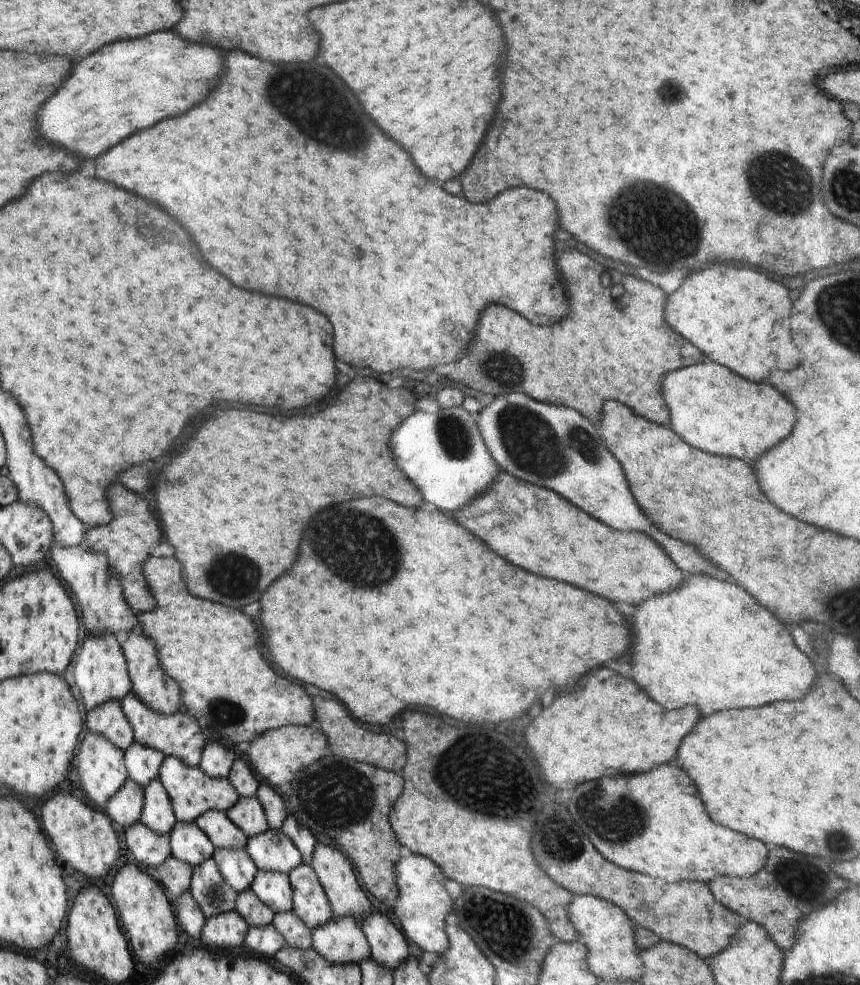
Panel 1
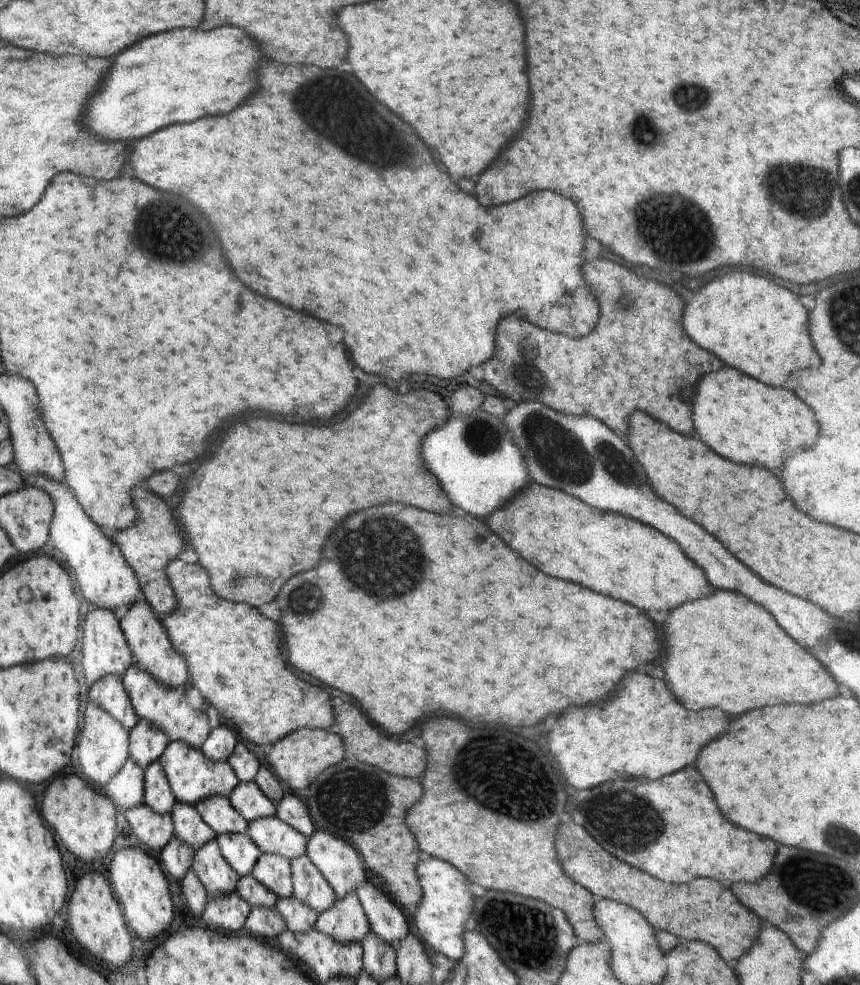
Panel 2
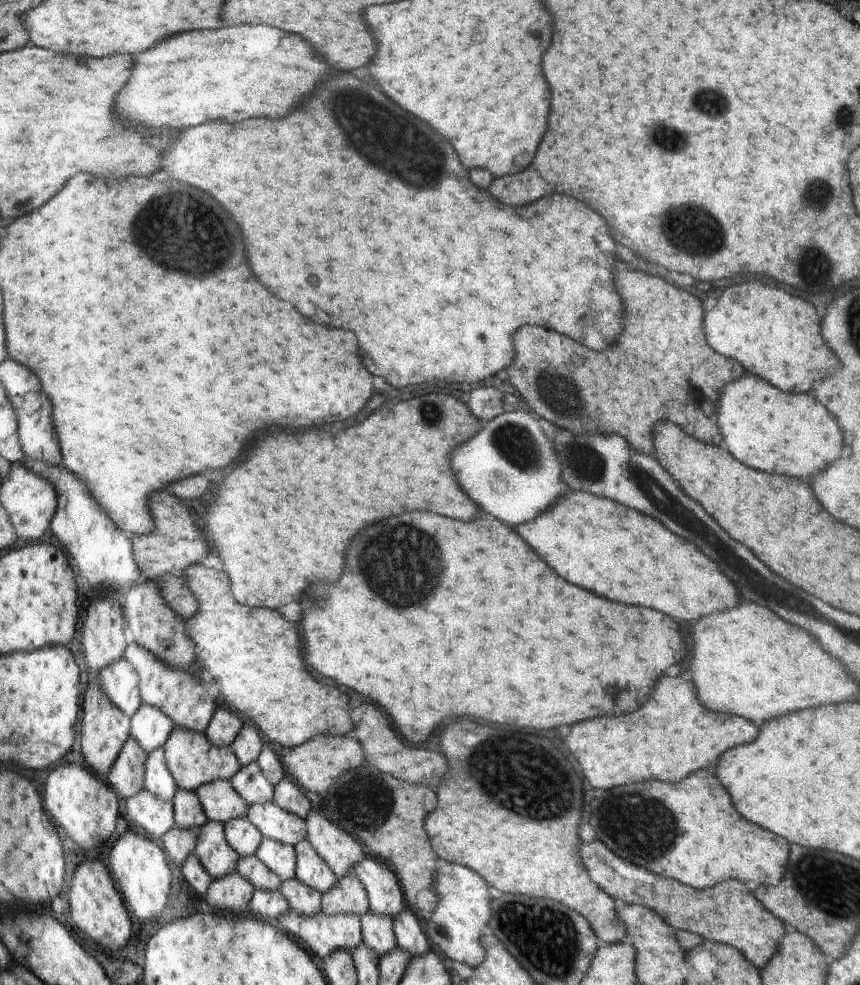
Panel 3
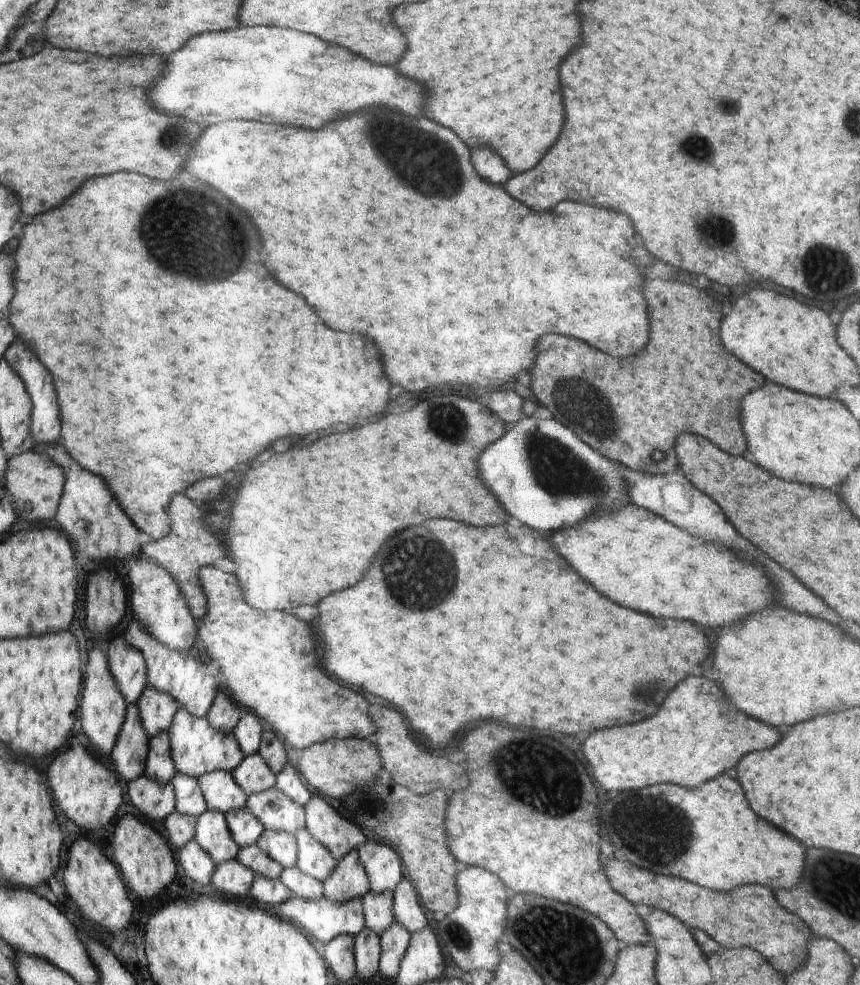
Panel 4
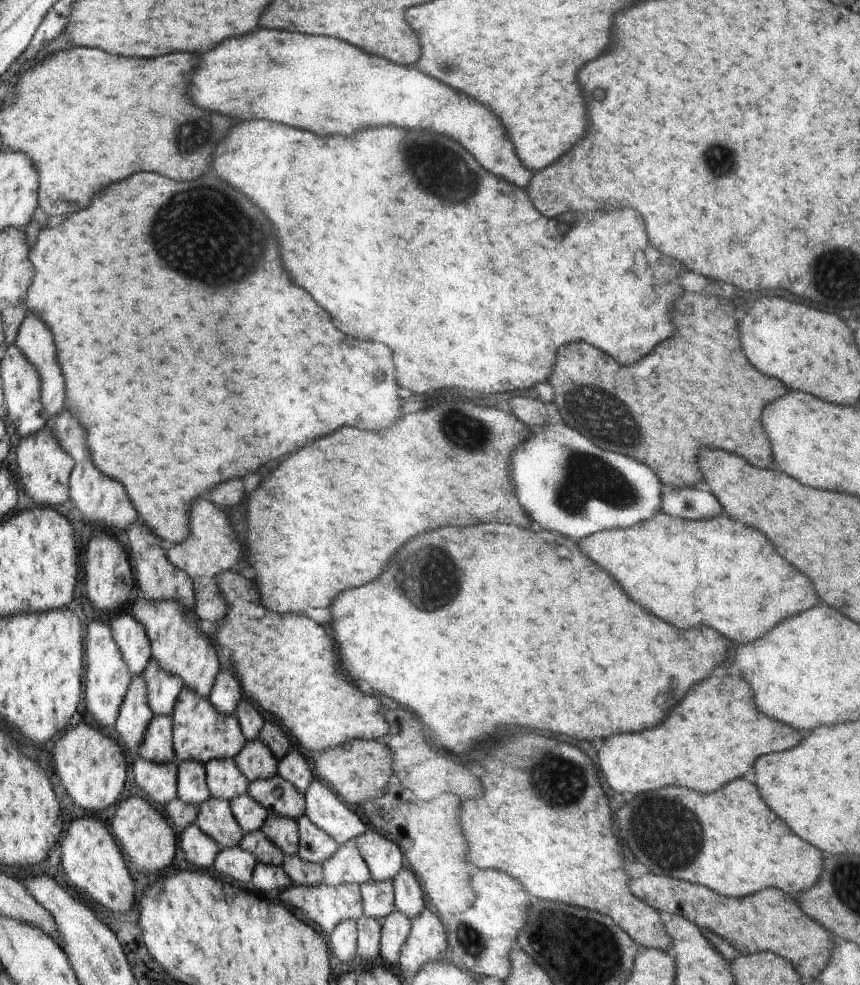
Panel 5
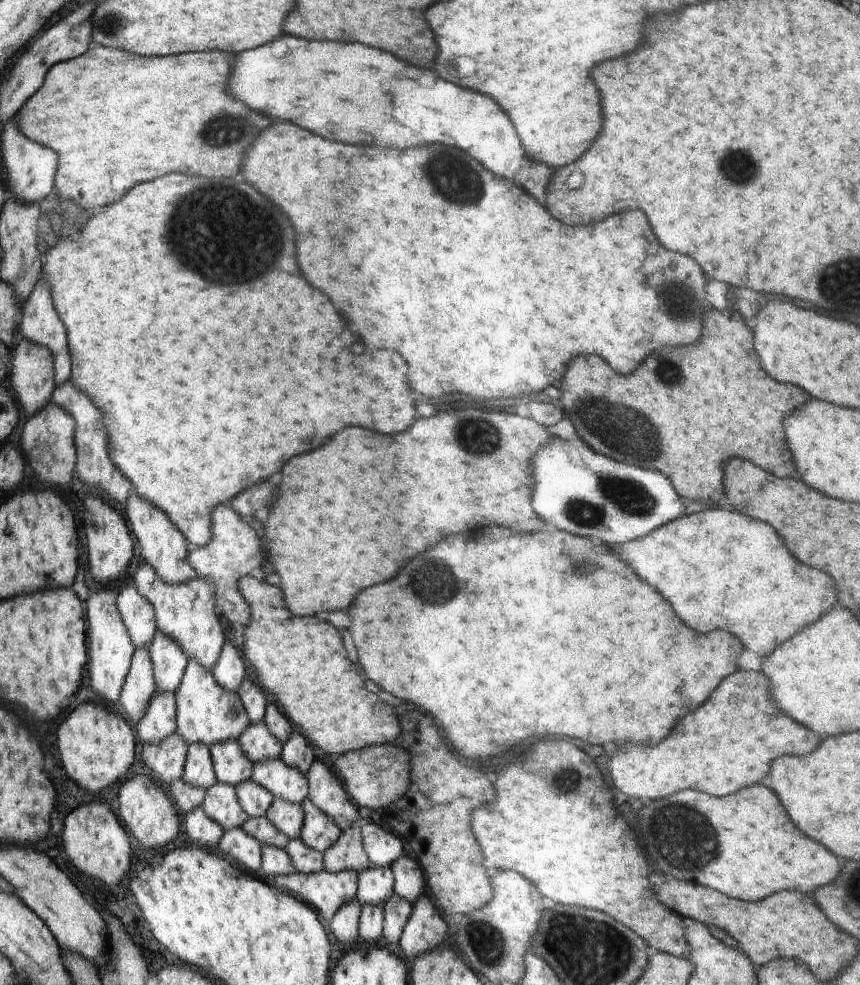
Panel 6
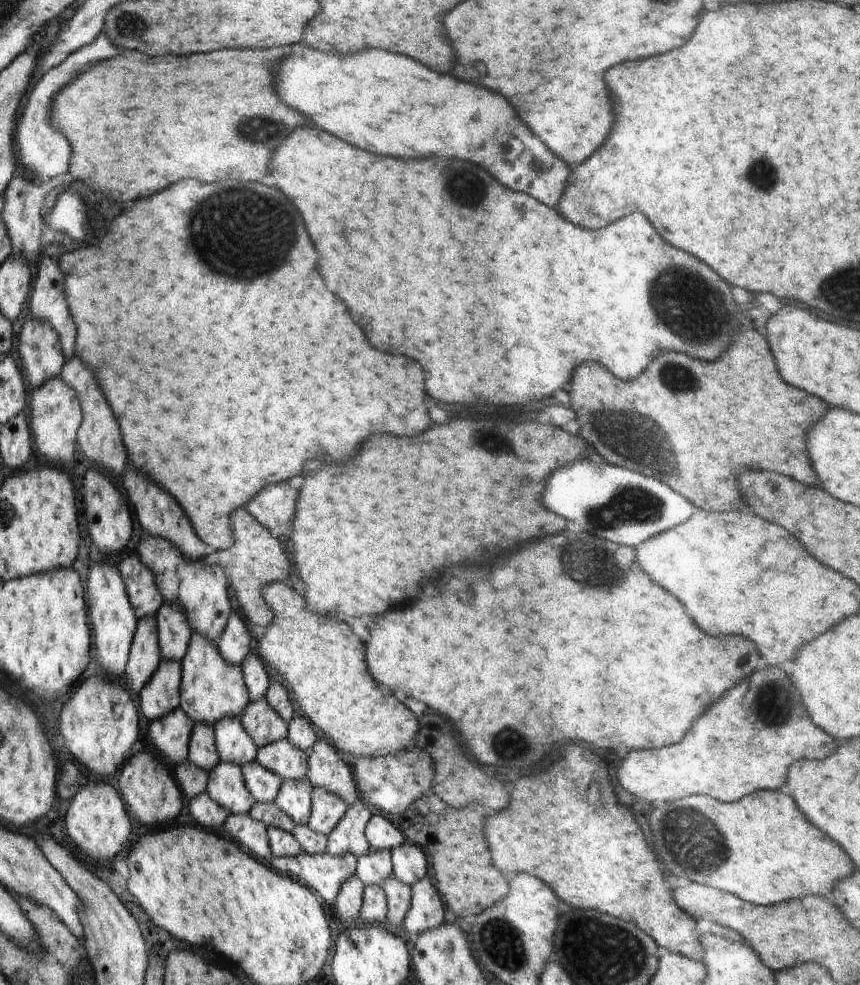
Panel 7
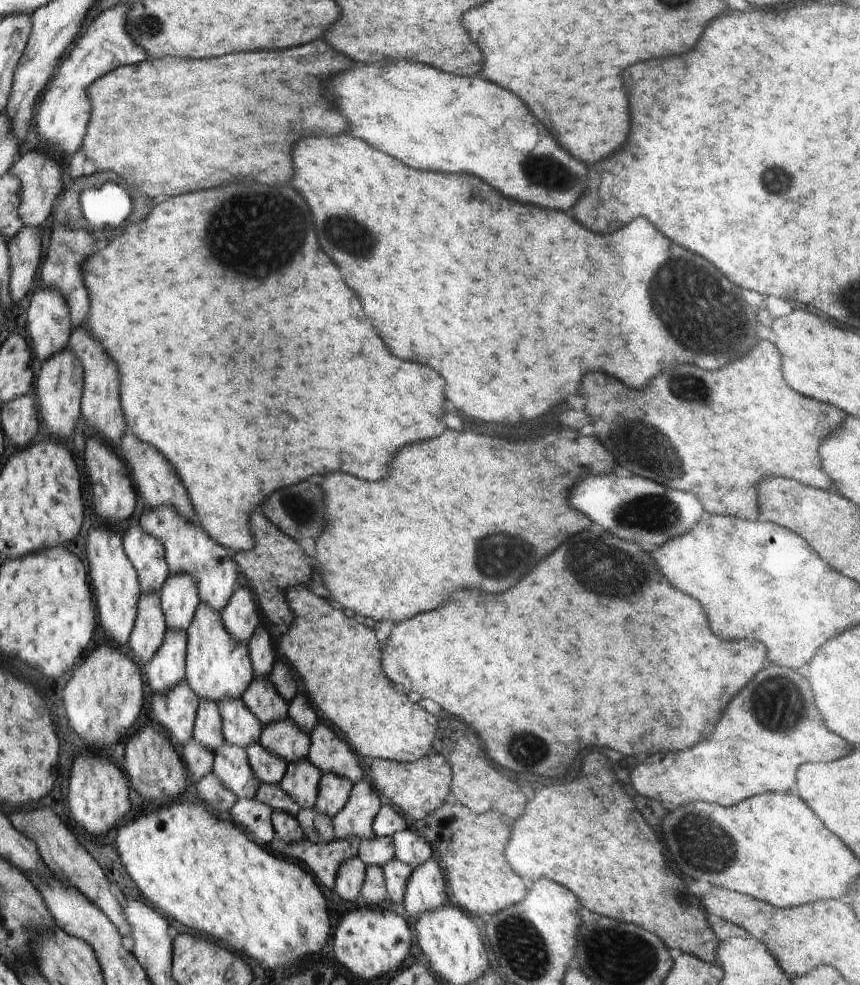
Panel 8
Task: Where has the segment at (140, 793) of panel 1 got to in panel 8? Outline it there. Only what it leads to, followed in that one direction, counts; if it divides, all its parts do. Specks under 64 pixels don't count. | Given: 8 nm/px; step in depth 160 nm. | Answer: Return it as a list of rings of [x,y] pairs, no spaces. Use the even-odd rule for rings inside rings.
[[[158,591],[142,594],[130,640],[127,642],[137,661],[146,666],[162,646],[167,629],[161,607],[161,594]]]

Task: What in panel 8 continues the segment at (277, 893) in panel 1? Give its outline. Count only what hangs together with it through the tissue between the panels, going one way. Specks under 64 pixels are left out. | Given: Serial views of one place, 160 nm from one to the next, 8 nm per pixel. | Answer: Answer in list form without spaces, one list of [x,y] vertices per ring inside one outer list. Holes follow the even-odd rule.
[[[308,758],[287,764],[286,774],[279,782],[301,809],[312,808],[317,801],[317,792],[322,772]]]

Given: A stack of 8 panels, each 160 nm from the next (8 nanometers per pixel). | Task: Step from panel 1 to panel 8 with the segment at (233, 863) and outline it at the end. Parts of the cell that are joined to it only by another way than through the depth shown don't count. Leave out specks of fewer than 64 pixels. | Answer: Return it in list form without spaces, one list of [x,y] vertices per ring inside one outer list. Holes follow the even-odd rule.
[[[260,742],[247,746],[248,762],[261,783],[279,784],[287,771],[287,760],[266,750]]]

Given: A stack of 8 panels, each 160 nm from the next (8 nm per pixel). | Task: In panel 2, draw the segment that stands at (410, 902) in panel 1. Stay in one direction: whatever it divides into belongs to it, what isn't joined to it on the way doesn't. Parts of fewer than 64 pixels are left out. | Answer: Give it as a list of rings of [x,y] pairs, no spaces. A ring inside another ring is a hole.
[[[424,851],[419,852],[420,860],[416,867],[416,874],[422,887],[423,897],[414,913],[413,923],[420,937],[436,952],[460,960],[465,953],[463,934],[466,932],[464,924],[473,912],[472,891],[467,878],[449,862],[434,858]]]

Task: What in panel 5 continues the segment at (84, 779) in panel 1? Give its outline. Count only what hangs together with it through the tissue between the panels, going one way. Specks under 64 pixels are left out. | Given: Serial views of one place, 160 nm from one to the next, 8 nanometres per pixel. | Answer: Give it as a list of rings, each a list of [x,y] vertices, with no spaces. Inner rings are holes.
[[[94,620],[88,626],[87,638],[87,688],[85,704],[86,711],[90,712],[100,726],[112,726],[115,724],[124,695],[130,688],[132,672],[128,662],[113,637],[111,624],[104,620]]]

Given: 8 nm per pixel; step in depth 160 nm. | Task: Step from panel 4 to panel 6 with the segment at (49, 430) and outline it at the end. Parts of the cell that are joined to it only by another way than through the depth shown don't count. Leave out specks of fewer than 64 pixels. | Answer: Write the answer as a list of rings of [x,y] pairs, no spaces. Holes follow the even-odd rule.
[[[40,281],[34,292],[26,298],[21,315],[20,330],[24,339],[46,345],[55,362],[55,384],[61,385],[70,378],[70,356],[66,342],[66,328],[58,320],[54,310],[50,287],[46,281]]]

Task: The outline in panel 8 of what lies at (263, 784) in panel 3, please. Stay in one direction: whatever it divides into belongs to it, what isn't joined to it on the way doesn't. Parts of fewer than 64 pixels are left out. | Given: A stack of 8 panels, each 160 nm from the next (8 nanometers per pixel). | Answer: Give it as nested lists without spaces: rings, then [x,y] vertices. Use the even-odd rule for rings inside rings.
[[[269,674],[266,677],[254,677],[246,692],[240,697],[245,705],[260,718],[264,727],[288,717],[289,703],[278,694],[274,683],[269,679]]]

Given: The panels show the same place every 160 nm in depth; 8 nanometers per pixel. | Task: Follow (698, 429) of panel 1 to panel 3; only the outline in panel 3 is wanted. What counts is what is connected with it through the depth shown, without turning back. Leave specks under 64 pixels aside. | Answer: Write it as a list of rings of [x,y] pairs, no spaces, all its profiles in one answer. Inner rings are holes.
[[[750,374],[722,392],[720,406],[716,406],[717,423],[732,456],[746,466],[794,478],[812,478],[840,458],[842,430],[836,418],[828,410],[824,414],[824,406],[810,394],[782,392]]]

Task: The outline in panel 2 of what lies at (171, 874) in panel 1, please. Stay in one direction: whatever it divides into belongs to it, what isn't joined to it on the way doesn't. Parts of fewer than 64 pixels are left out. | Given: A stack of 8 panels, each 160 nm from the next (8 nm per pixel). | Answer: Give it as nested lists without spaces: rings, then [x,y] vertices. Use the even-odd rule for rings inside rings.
[[[172,835],[172,838],[159,853],[163,860],[164,870],[167,870],[168,874],[172,874],[174,878],[181,880],[192,866],[195,850],[189,844]]]

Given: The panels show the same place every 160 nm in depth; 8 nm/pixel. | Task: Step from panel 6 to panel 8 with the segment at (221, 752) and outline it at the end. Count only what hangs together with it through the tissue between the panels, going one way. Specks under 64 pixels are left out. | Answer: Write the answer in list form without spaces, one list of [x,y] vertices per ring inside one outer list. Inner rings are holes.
[[[224,697],[216,703],[219,706],[226,742],[244,748],[259,742],[264,726],[241,697]]]

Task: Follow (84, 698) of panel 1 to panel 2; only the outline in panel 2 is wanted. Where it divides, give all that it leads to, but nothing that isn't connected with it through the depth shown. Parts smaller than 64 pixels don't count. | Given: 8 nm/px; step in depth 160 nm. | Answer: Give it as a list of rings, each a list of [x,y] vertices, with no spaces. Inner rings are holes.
[[[94,607],[88,610],[86,619],[84,620],[83,633],[81,634],[81,642],[79,644],[80,671],[84,688],[94,686],[96,681],[108,675],[122,675],[126,673],[128,665],[131,665],[132,655],[130,654],[131,647],[129,646],[123,630],[120,630],[120,625],[116,616],[110,612],[110,609],[102,609]]]

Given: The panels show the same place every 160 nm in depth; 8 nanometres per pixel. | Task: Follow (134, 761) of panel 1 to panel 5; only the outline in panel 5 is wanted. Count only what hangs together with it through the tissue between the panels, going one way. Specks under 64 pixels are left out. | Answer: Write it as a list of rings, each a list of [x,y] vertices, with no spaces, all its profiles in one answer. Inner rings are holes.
[[[154,659],[143,670],[147,684],[148,704],[155,715],[170,715],[185,684],[175,674],[164,670]]]

